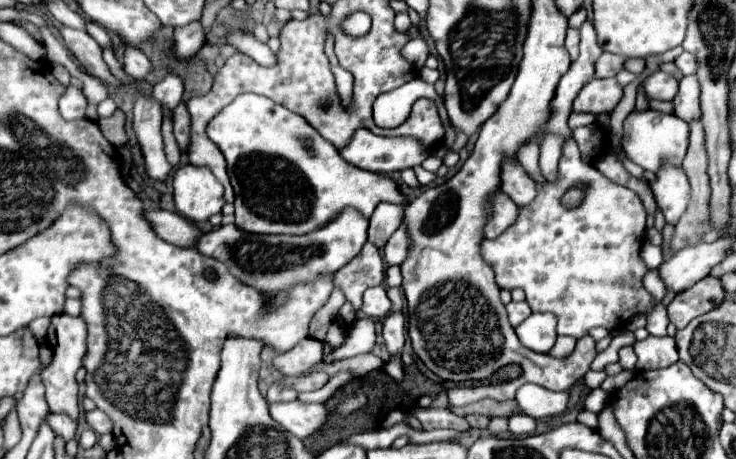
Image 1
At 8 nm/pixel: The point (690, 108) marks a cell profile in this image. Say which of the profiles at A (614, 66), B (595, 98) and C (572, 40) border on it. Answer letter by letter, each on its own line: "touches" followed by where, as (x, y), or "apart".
A: apart
B: apart
C: apart

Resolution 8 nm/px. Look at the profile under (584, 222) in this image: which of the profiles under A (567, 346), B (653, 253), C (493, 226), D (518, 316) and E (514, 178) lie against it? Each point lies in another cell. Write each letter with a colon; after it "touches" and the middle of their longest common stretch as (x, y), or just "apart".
A: touches (568, 335)
B: touches (641, 257)
C: touches (507, 228)
D: touches (529, 306)
E: touches (534, 199)

